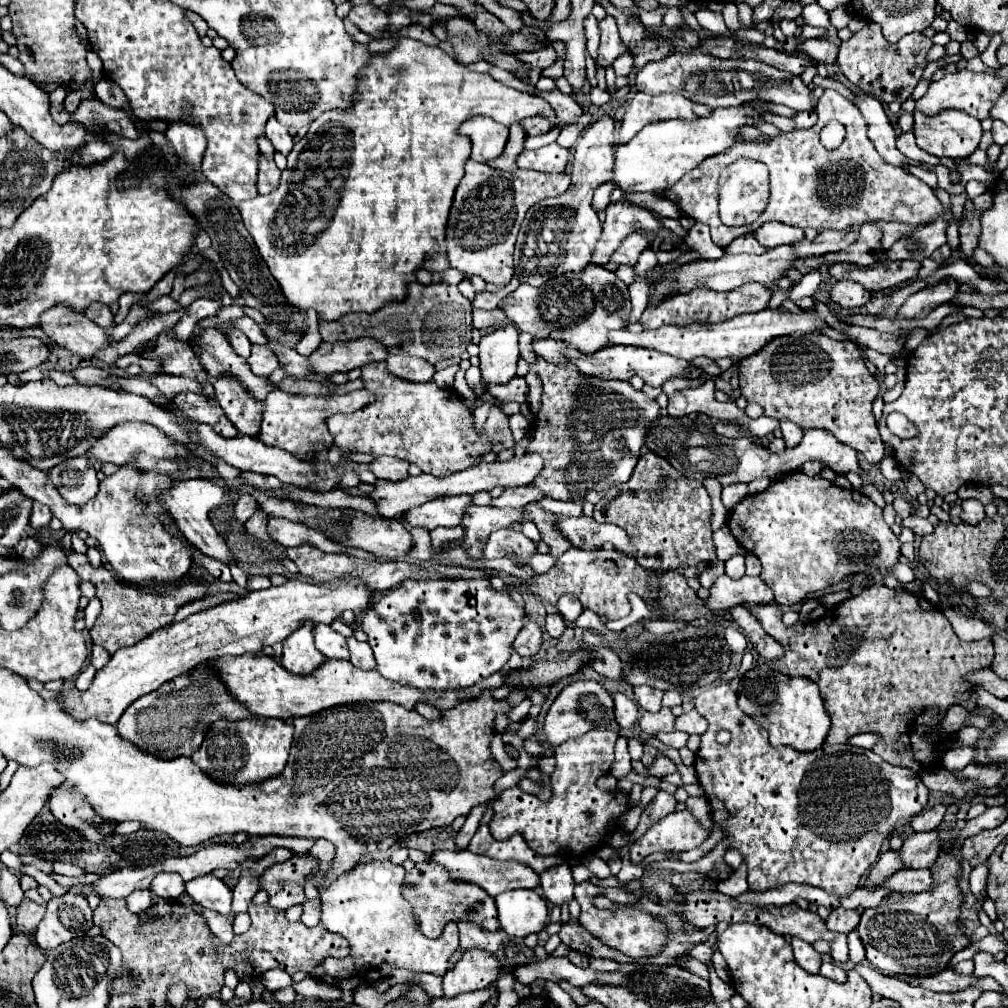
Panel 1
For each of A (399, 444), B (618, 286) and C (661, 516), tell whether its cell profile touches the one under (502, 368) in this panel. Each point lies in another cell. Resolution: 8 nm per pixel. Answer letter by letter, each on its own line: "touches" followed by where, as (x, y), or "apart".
A: apart
B: touches (515, 325)
C: apart

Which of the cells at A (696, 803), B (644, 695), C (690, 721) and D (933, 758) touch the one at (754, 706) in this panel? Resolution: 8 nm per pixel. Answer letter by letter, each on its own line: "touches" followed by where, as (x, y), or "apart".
A: apart
B: apart
C: apart
D: touches (812, 682)

